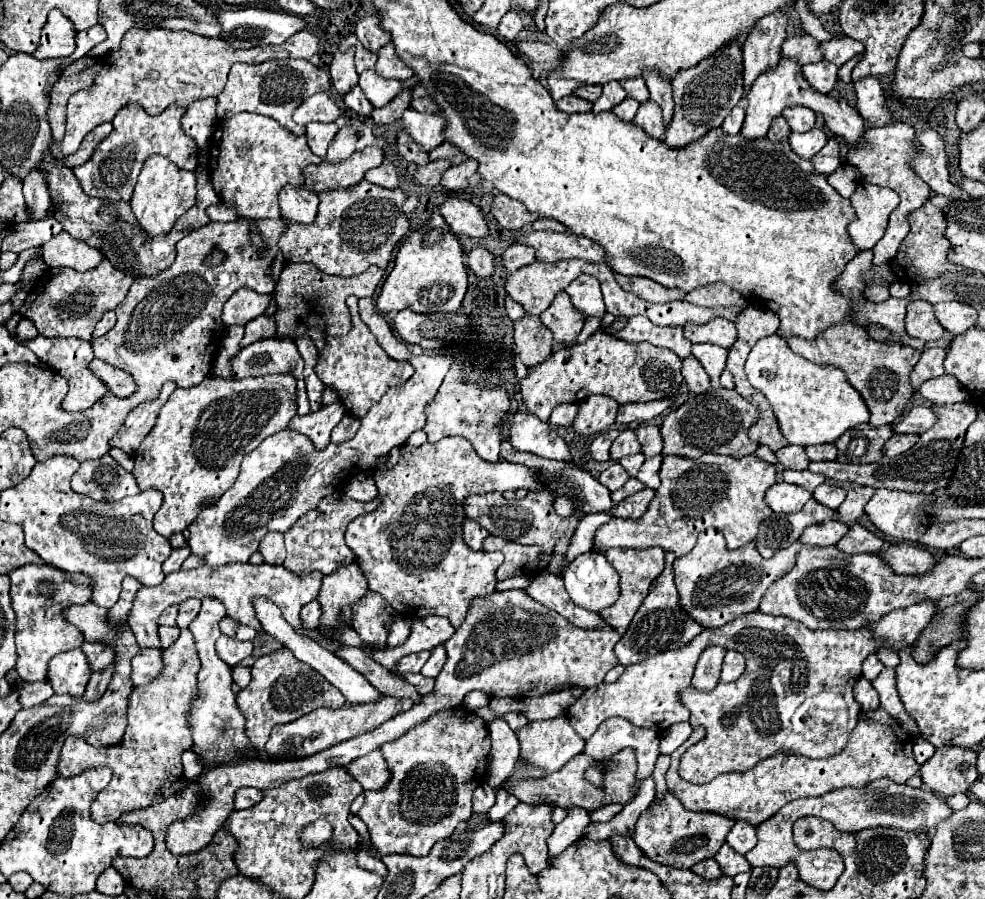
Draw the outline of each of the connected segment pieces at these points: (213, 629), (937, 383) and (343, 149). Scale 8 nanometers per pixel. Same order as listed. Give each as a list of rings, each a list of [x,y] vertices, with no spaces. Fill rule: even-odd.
[[[204,599],[198,617],[188,627],[196,639],[198,655],[202,661],[202,669],[198,671],[198,695],[190,707],[188,725],[192,729],[192,739],[194,739],[192,751],[198,757],[202,757],[204,763],[228,763],[250,751],[250,741],[244,731],[244,715],[240,713],[236,705],[236,695],[230,689],[232,685],[230,667],[218,657],[214,649],[216,639],[222,635],[218,627],[222,617],[226,617],[224,605],[216,599]]]
[[[942,375],[942,377],[936,377],[936,379],[922,383],[918,393],[924,399],[938,403],[938,405],[948,405],[948,403],[956,403],[956,401],[966,399],[966,391],[964,391],[964,387],[960,387],[960,381],[950,375]]]
[[[352,125],[340,127],[340,131],[336,133],[336,137],[332,139],[332,143],[328,147],[326,161],[340,163],[340,161],[348,159],[356,151],[356,141],[358,141],[358,131]]]

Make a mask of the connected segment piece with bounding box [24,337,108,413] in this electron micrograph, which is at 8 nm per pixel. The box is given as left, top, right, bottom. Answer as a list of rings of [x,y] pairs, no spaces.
[[[34,337],[34,339],[26,341],[24,345],[30,351],[34,351],[38,359],[42,359],[44,363],[48,363],[56,373],[60,373],[68,381],[70,389],[68,389],[68,393],[66,393],[66,397],[62,401],[62,409],[64,411],[68,411],[68,413],[72,413],[72,411],[84,411],[84,409],[92,407],[98,399],[102,399],[108,393],[106,385],[98,377],[94,377],[90,373],[90,369],[88,369],[88,363],[94,357],[92,345],[88,341],[82,341],[82,339],[48,339],[48,337]]]

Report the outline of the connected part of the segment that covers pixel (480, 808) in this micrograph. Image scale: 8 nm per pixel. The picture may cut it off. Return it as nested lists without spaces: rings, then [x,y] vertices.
[[[480,785],[474,791],[474,797],[472,797],[474,813],[486,813],[494,803],[496,803],[496,789],[492,789],[490,785]]]

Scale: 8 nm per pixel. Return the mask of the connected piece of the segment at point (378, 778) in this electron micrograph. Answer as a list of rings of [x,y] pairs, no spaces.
[[[372,751],[352,761],[346,769],[364,787],[364,791],[380,791],[390,779],[386,759],[380,755],[380,751]]]

